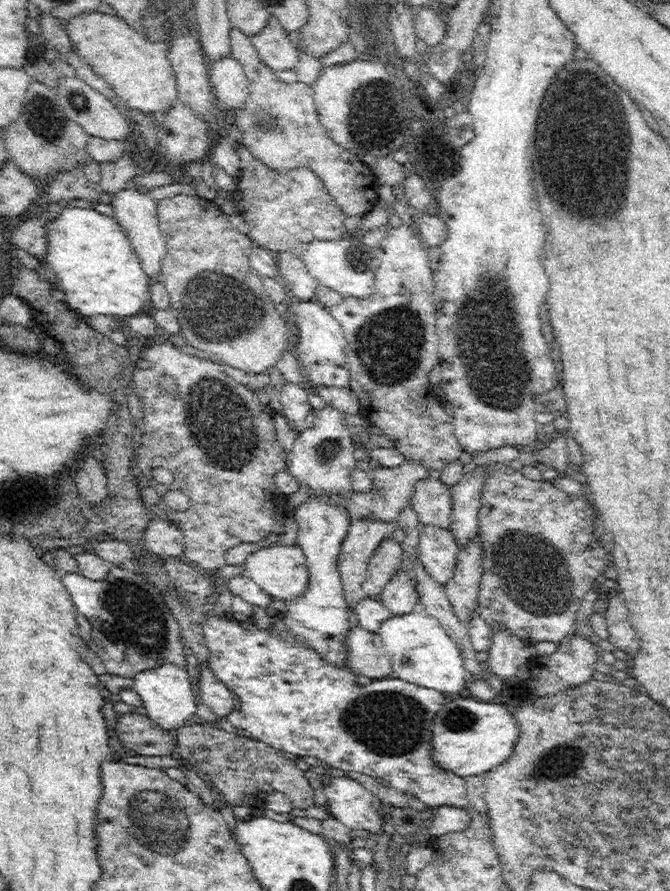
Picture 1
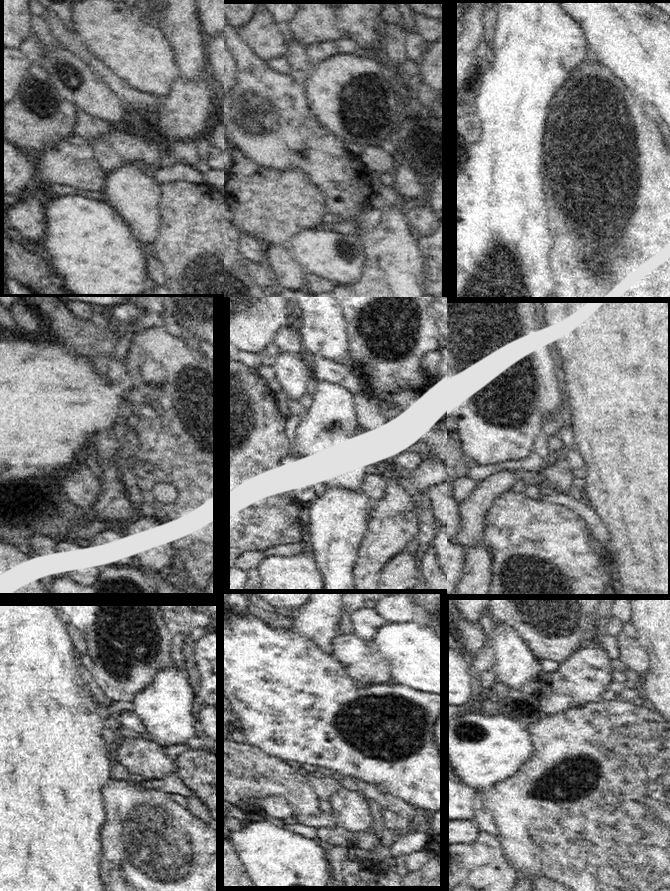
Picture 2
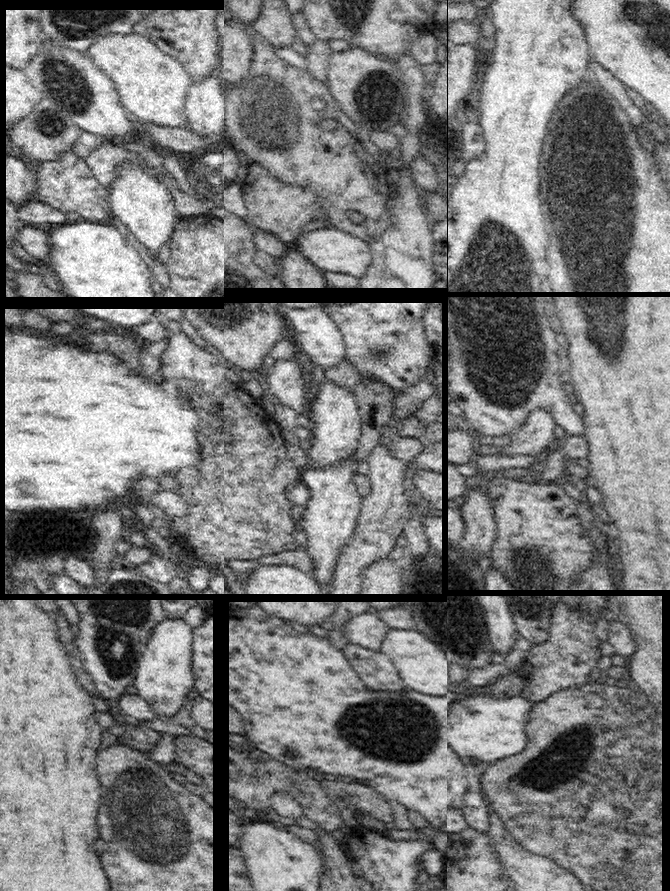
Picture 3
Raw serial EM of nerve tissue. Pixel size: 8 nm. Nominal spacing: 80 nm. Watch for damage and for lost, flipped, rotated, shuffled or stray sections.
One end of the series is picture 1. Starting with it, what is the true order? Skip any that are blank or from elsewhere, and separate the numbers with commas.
1, 2, 3

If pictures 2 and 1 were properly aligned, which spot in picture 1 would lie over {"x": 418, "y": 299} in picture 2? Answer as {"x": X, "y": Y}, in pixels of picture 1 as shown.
{"x": 418, "y": 315}

